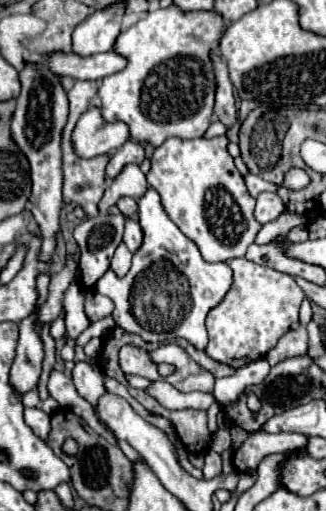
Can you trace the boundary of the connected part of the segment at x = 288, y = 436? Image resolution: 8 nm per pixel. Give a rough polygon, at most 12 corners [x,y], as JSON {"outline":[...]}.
{"outline":[[299,433],[251,435],[233,455],[237,471],[255,469],[265,457],[299,451]]}

